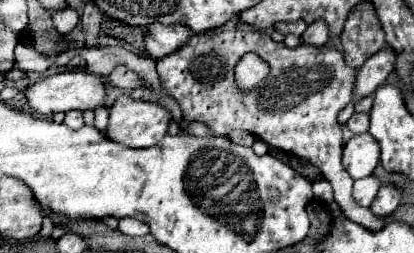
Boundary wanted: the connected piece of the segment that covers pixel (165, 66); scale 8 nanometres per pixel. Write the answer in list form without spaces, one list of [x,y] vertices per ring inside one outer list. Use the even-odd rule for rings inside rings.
[[[223,30],[223,32],[211,32],[211,34],[193,34],[187,40],[187,46],[181,46],[179,50],[171,52],[167,58],[157,60],[157,74],[161,80],[161,86],[167,94],[171,94],[183,112],[183,122],[203,122],[211,128],[213,134],[231,134],[237,128],[249,130],[257,138],[261,138],[265,144],[291,152],[299,158],[309,160],[315,164],[323,176],[331,182],[335,190],[335,202],[343,208],[343,214],[363,228],[377,232],[385,226],[383,218],[375,218],[369,208],[361,208],[351,198],[351,186],[353,178],[347,174],[347,170],[341,164],[341,152],[343,152],[343,140],[341,140],[341,126],[337,122],[339,110],[343,110],[349,102],[353,102],[353,88],[355,88],[355,68],[347,66],[343,60],[343,54],[337,52],[333,46],[315,48],[309,44],[301,44],[295,50],[287,48],[285,44],[277,44],[271,40],[269,34],[263,34],[259,30]],[[247,52],[255,52],[259,58],[263,58],[271,72],[267,80],[259,82],[255,90],[235,90],[235,62]]]

